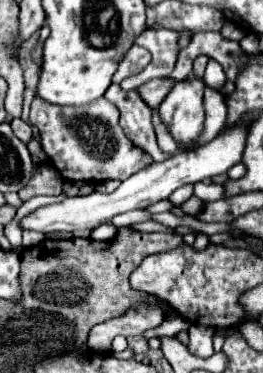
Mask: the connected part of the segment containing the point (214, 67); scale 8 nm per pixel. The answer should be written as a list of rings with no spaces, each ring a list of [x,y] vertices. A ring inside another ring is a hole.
[[[210,60],[210,62],[208,62],[208,66],[206,66],[206,70],[204,70],[202,82],[204,82],[208,88],[216,90],[216,92],[220,92],[222,86],[226,84],[226,74],[224,74],[222,66],[220,66],[216,60]]]

